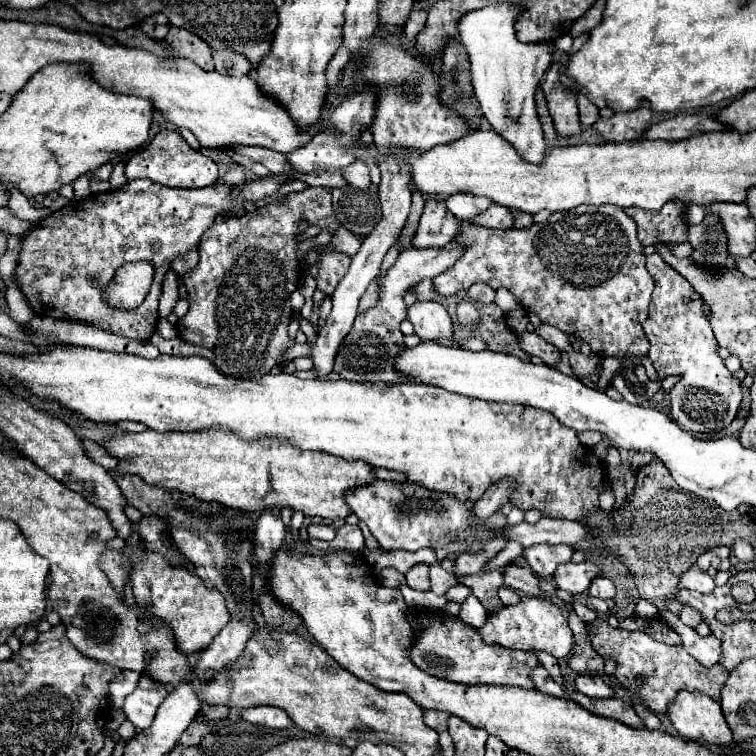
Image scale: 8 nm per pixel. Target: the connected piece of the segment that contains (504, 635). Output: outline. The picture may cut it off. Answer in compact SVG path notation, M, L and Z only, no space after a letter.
M523 597L521 603L503 607L499 613L493 613L487 617L485 625L479 629L485 643L499 643L503 647L511 649L541 649L545 653L551 653L557 659L563 659L573 649L573 631L567 625L565 613L543 597Z

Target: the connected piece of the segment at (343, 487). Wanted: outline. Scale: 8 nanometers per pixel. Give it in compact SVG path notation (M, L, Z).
M143 431L143 433L123 433L113 437L105 443L109 455L119 457L117 471L139 475L151 485L161 489L175 489L189 495L197 495L205 501L217 501L227 507L237 507L241 511L261 513L265 509L283 509L289 507L293 511L301 511L307 519L321 515L329 521L347 517L351 509L343 501L343 493L357 485L367 485L375 479L369 465L361 461L347 461L339 459L337 455L327 455L325 451L301 451L287 443L279 441L257 441L245 443L243 439L225 433L225 431L199 431L199 433L157 433L157 431Z

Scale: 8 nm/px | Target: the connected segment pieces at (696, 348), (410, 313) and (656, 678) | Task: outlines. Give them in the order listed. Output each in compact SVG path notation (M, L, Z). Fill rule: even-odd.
M657 253L647 257L647 271L655 279L655 291L651 295L649 317L643 323L649 339L649 357L657 371L657 381L673 375L679 381L667 393L671 403L671 417L685 431L693 433L717 433L725 429L737 415L743 391L741 381L725 367L719 357L717 339L711 331L709 317L703 309L703 299L691 287L691 283L671 269Z
M415 301L407 309L407 319L413 323L415 333L423 341L435 339L451 339L453 337L453 323L447 315L447 309L435 301Z
M595 619L587 625L589 639L599 655L609 655L617 661L615 677L617 681L627 687L647 709L653 713L667 713L671 701L679 691L699 691L709 695L711 699L721 699L721 689L727 683L729 671L715 663L713 667L703 667L699 661L691 659L691 655L681 647L669 647L661 641L651 639L647 633L641 631L623 631L613 629L605 619Z

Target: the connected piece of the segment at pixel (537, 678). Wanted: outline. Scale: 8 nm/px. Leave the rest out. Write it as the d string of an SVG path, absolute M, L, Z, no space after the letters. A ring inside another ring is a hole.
M537 665L537 667L531 671L531 681L533 681L535 689L539 689L541 693L547 693L547 695L553 695L553 697L565 697L563 687L559 687L559 685L549 677L549 673L547 673L541 665Z

